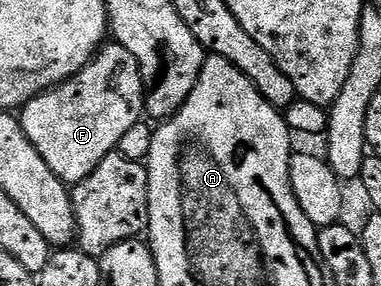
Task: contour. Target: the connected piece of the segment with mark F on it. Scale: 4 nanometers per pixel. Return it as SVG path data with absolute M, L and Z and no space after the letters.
M107 44L71 81L22 107L21 121L25 136L47 167L65 184L78 184L92 174L101 160L118 151L121 136L144 114L143 77L133 52L118 44Z

